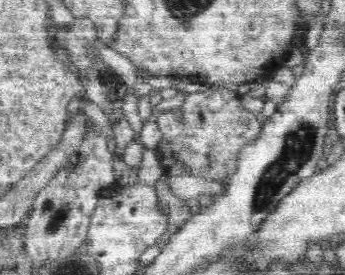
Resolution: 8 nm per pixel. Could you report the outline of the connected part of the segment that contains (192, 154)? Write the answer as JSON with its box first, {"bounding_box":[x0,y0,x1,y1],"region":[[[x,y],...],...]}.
{"bounding_box":[155,88,260,183],"region":[[[210,88],[206,92],[189,94],[182,107],[182,121],[175,119],[173,113],[164,112],[156,118],[162,139],[155,151],[169,177],[202,175],[222,183],[237,167],[240,149],[260,132],[256,115],[229,89]]]}

